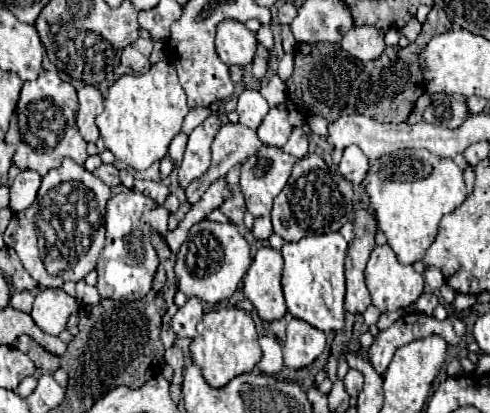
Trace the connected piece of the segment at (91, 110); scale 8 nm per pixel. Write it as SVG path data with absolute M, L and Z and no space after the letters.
M84 85L82 89L78 89L78 101L80 101L80 109L76 113L76 123L78 123L80 135L84 137L84 141L96 143L96 139L98 139L98 127L96 127L94 119L104 109L102 95L100 95L100 91L96 87Z

